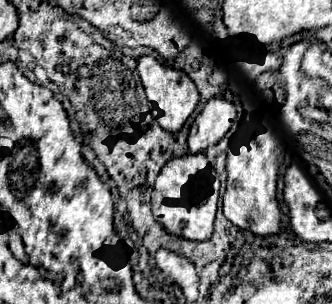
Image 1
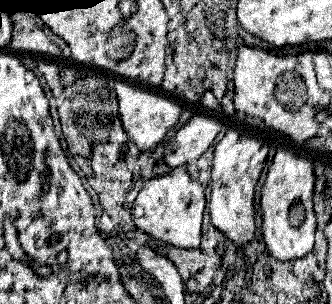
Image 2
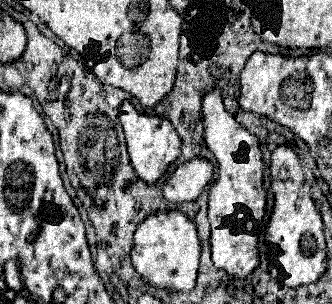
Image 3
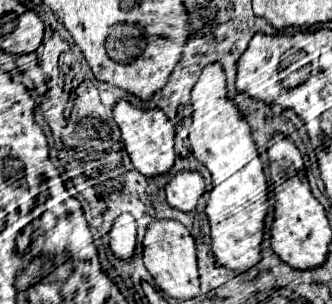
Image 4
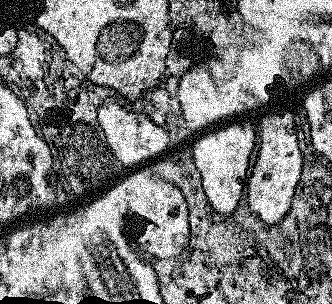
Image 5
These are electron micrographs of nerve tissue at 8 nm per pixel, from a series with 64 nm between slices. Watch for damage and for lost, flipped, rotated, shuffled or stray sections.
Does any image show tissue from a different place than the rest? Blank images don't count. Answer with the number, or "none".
none

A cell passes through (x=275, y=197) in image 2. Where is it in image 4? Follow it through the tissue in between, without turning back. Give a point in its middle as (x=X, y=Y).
(x=302, y=229)

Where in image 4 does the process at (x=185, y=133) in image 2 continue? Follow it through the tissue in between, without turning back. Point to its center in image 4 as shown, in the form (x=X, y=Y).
(x=183, y=195)

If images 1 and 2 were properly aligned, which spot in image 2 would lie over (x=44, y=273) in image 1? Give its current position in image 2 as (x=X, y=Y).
(x=37, y=268)

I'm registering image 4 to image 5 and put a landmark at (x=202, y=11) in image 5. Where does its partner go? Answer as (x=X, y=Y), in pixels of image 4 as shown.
(x=222, y=8)

